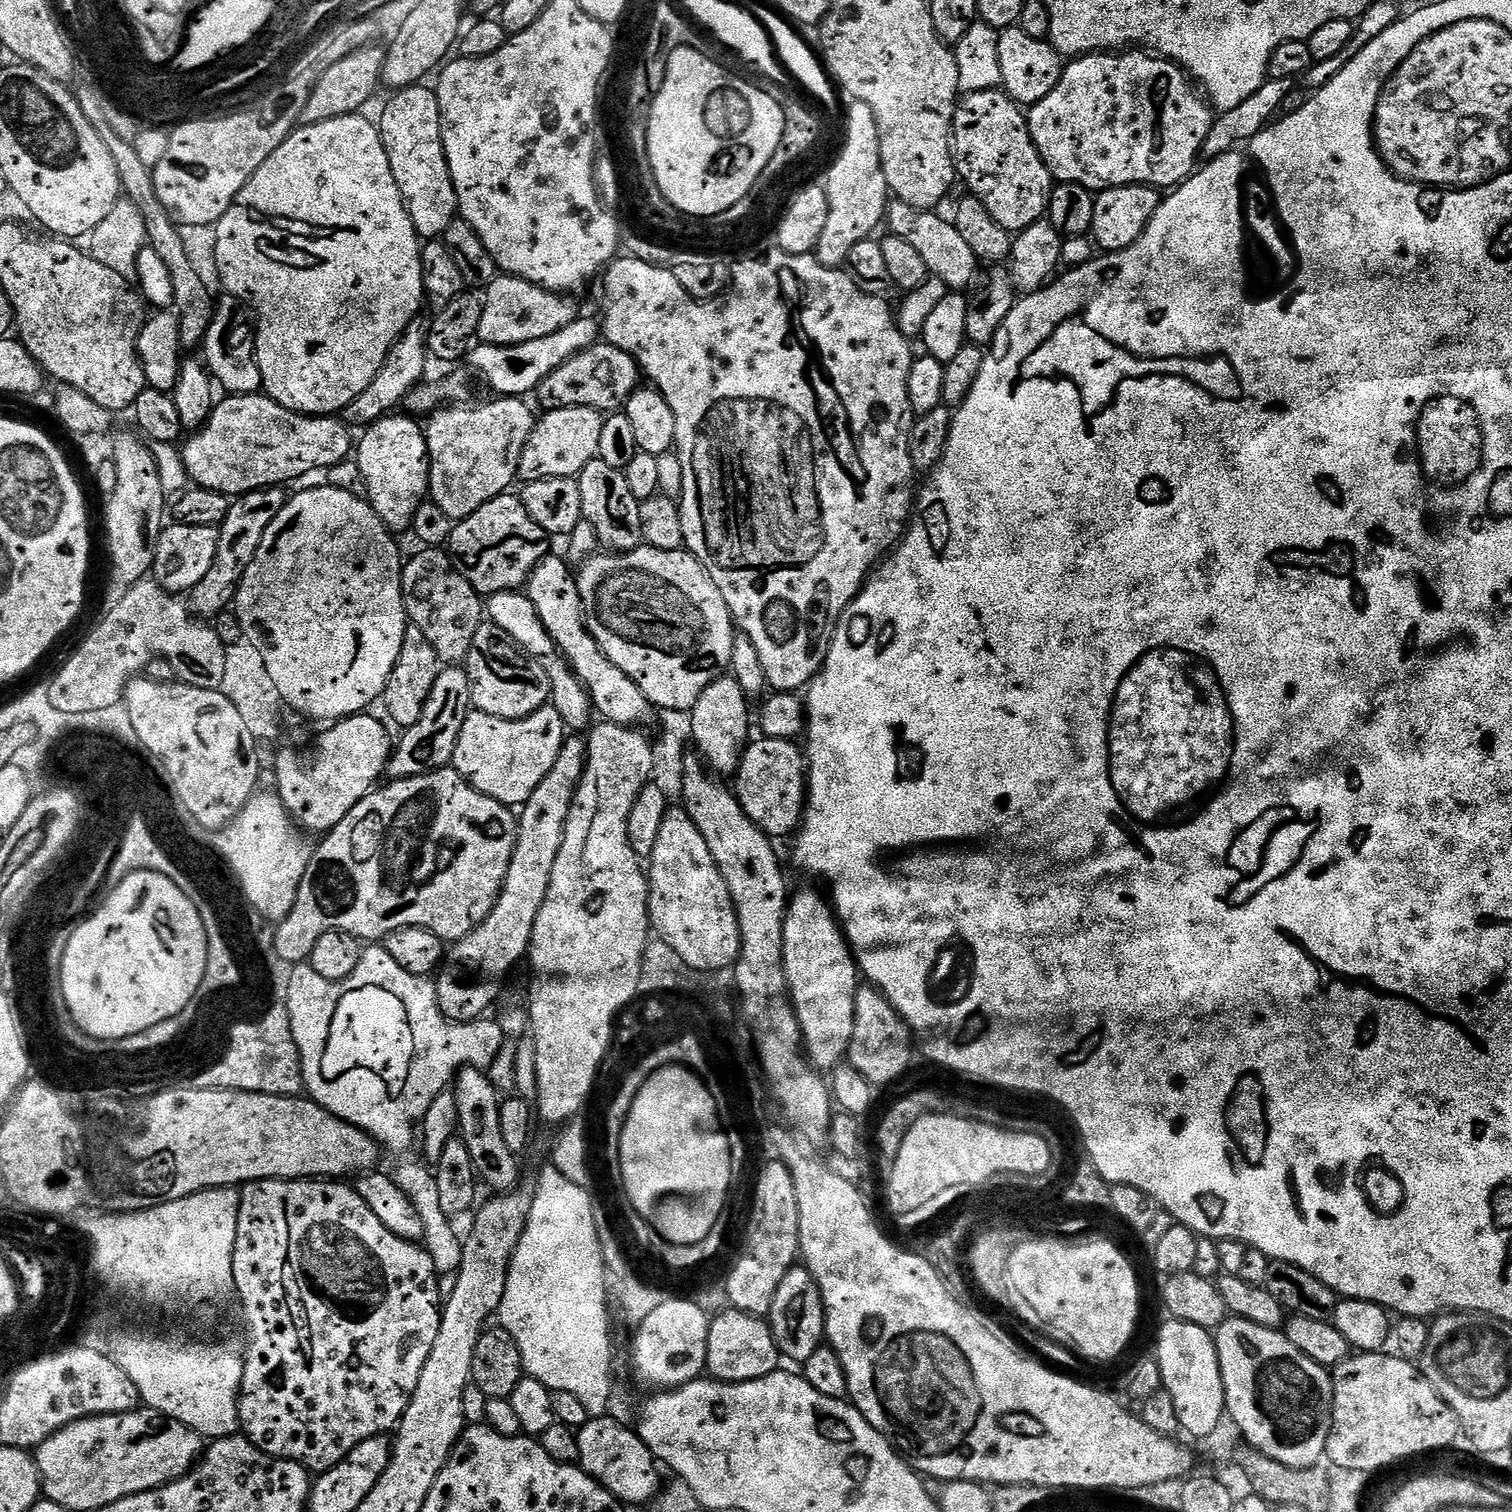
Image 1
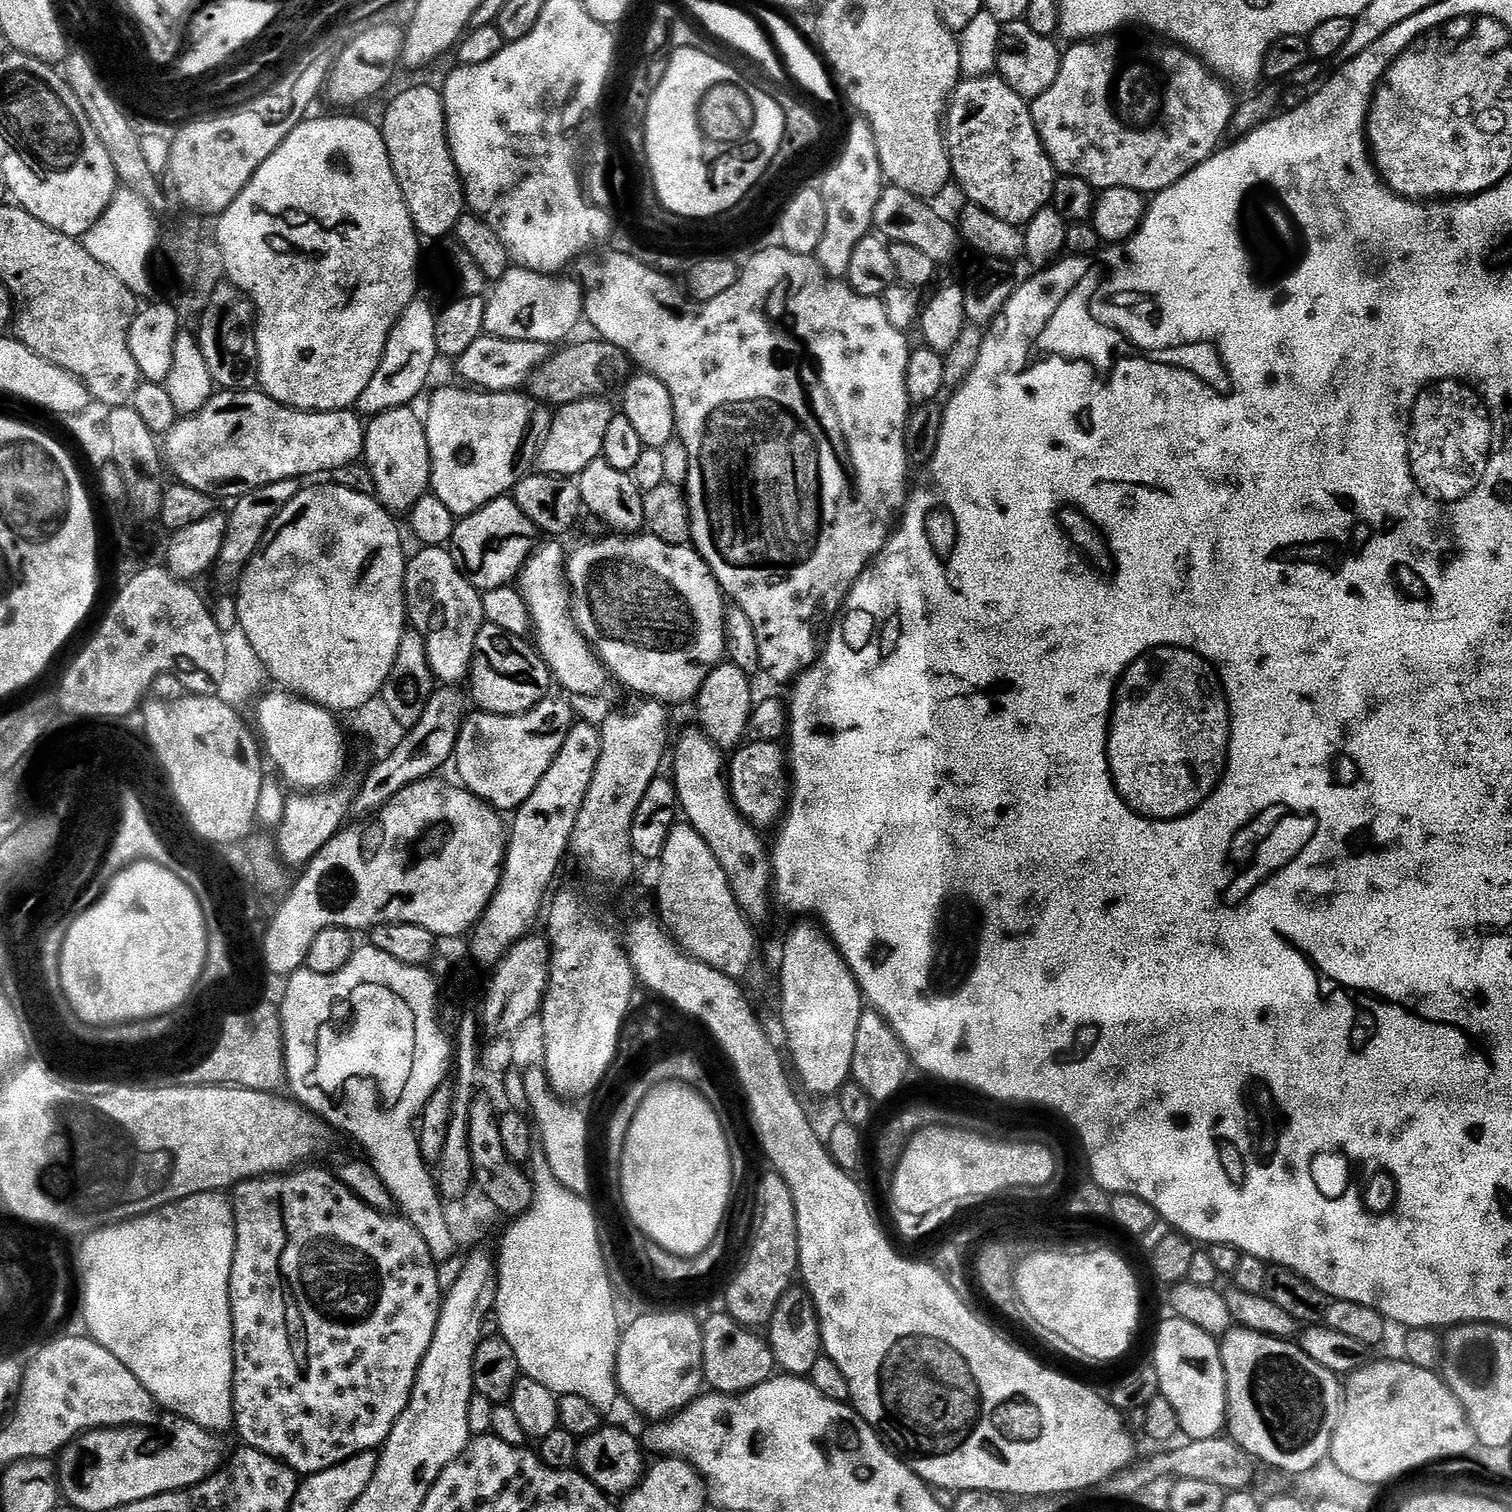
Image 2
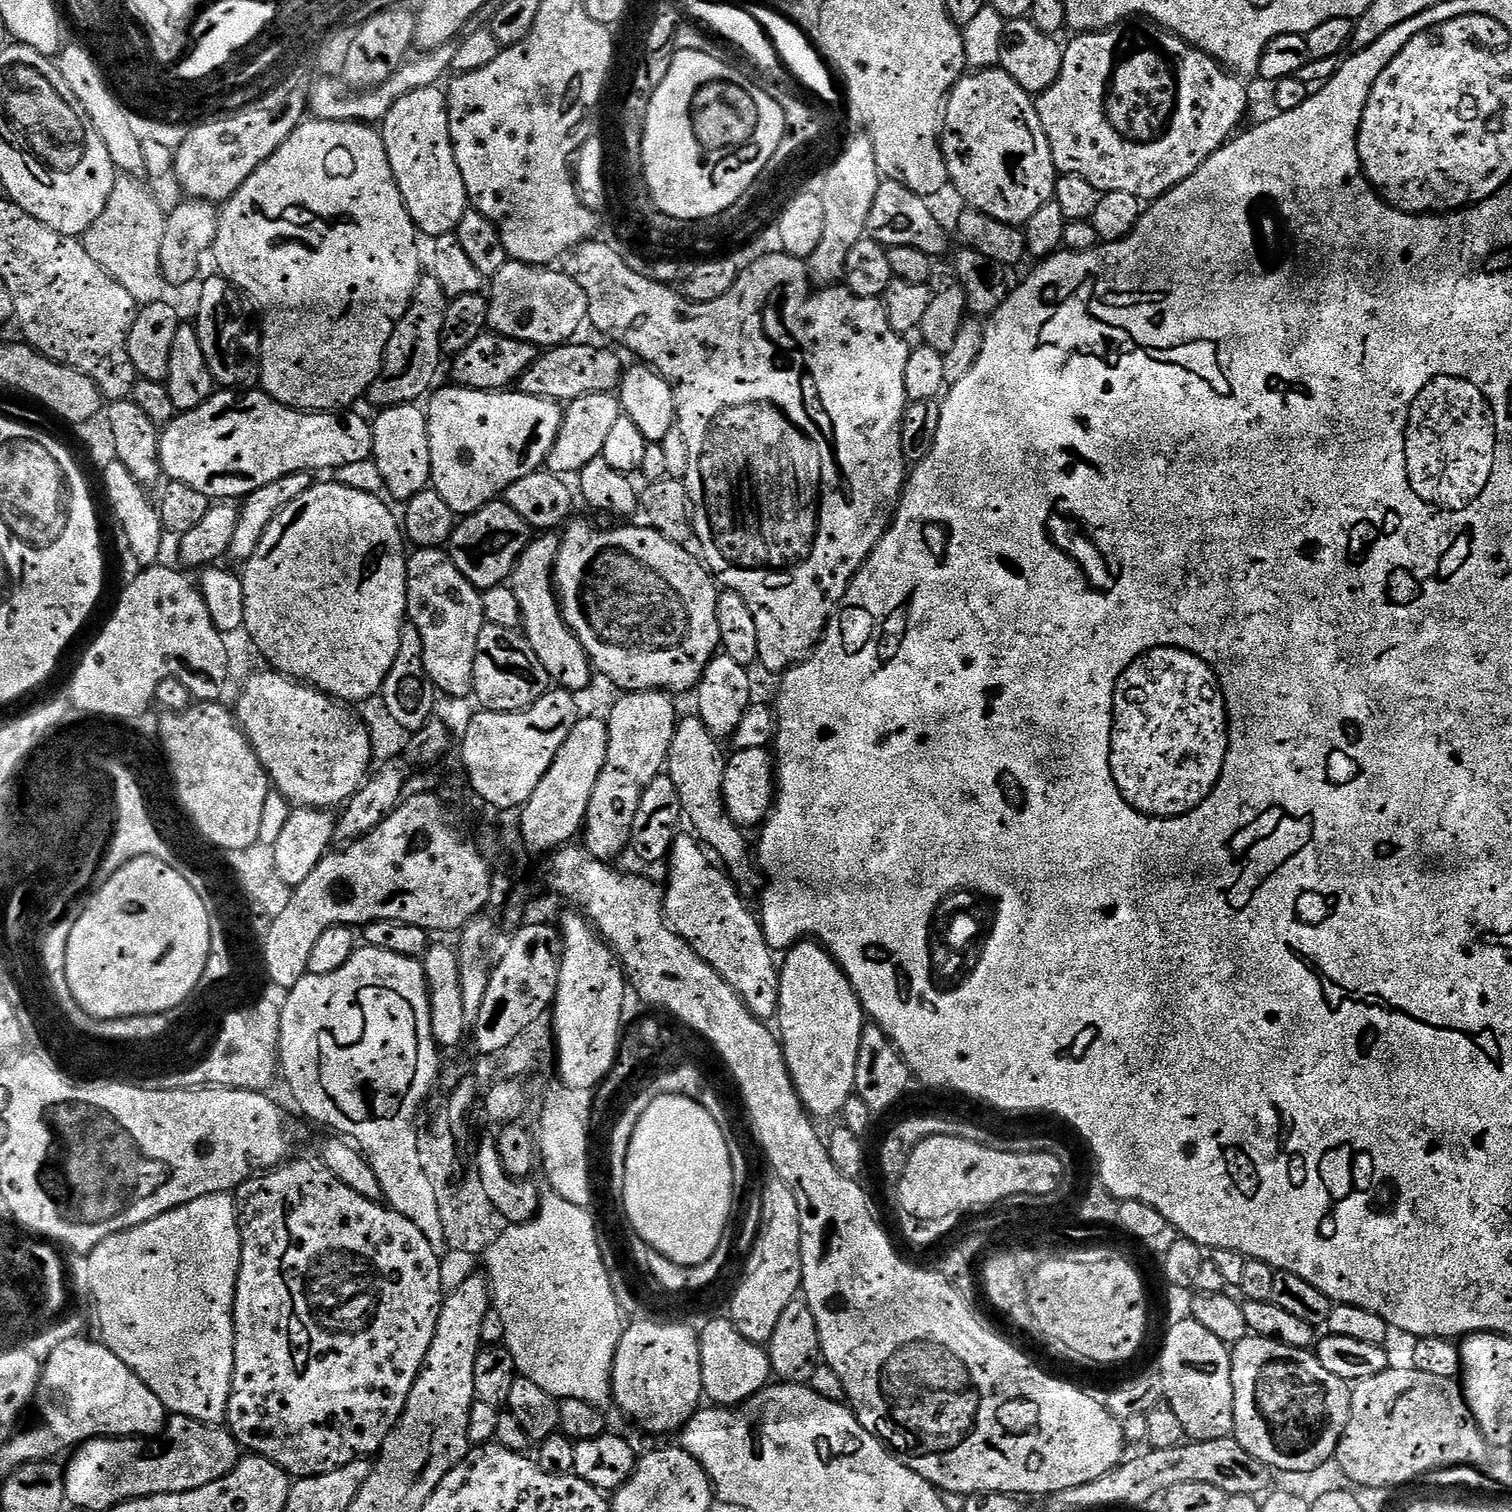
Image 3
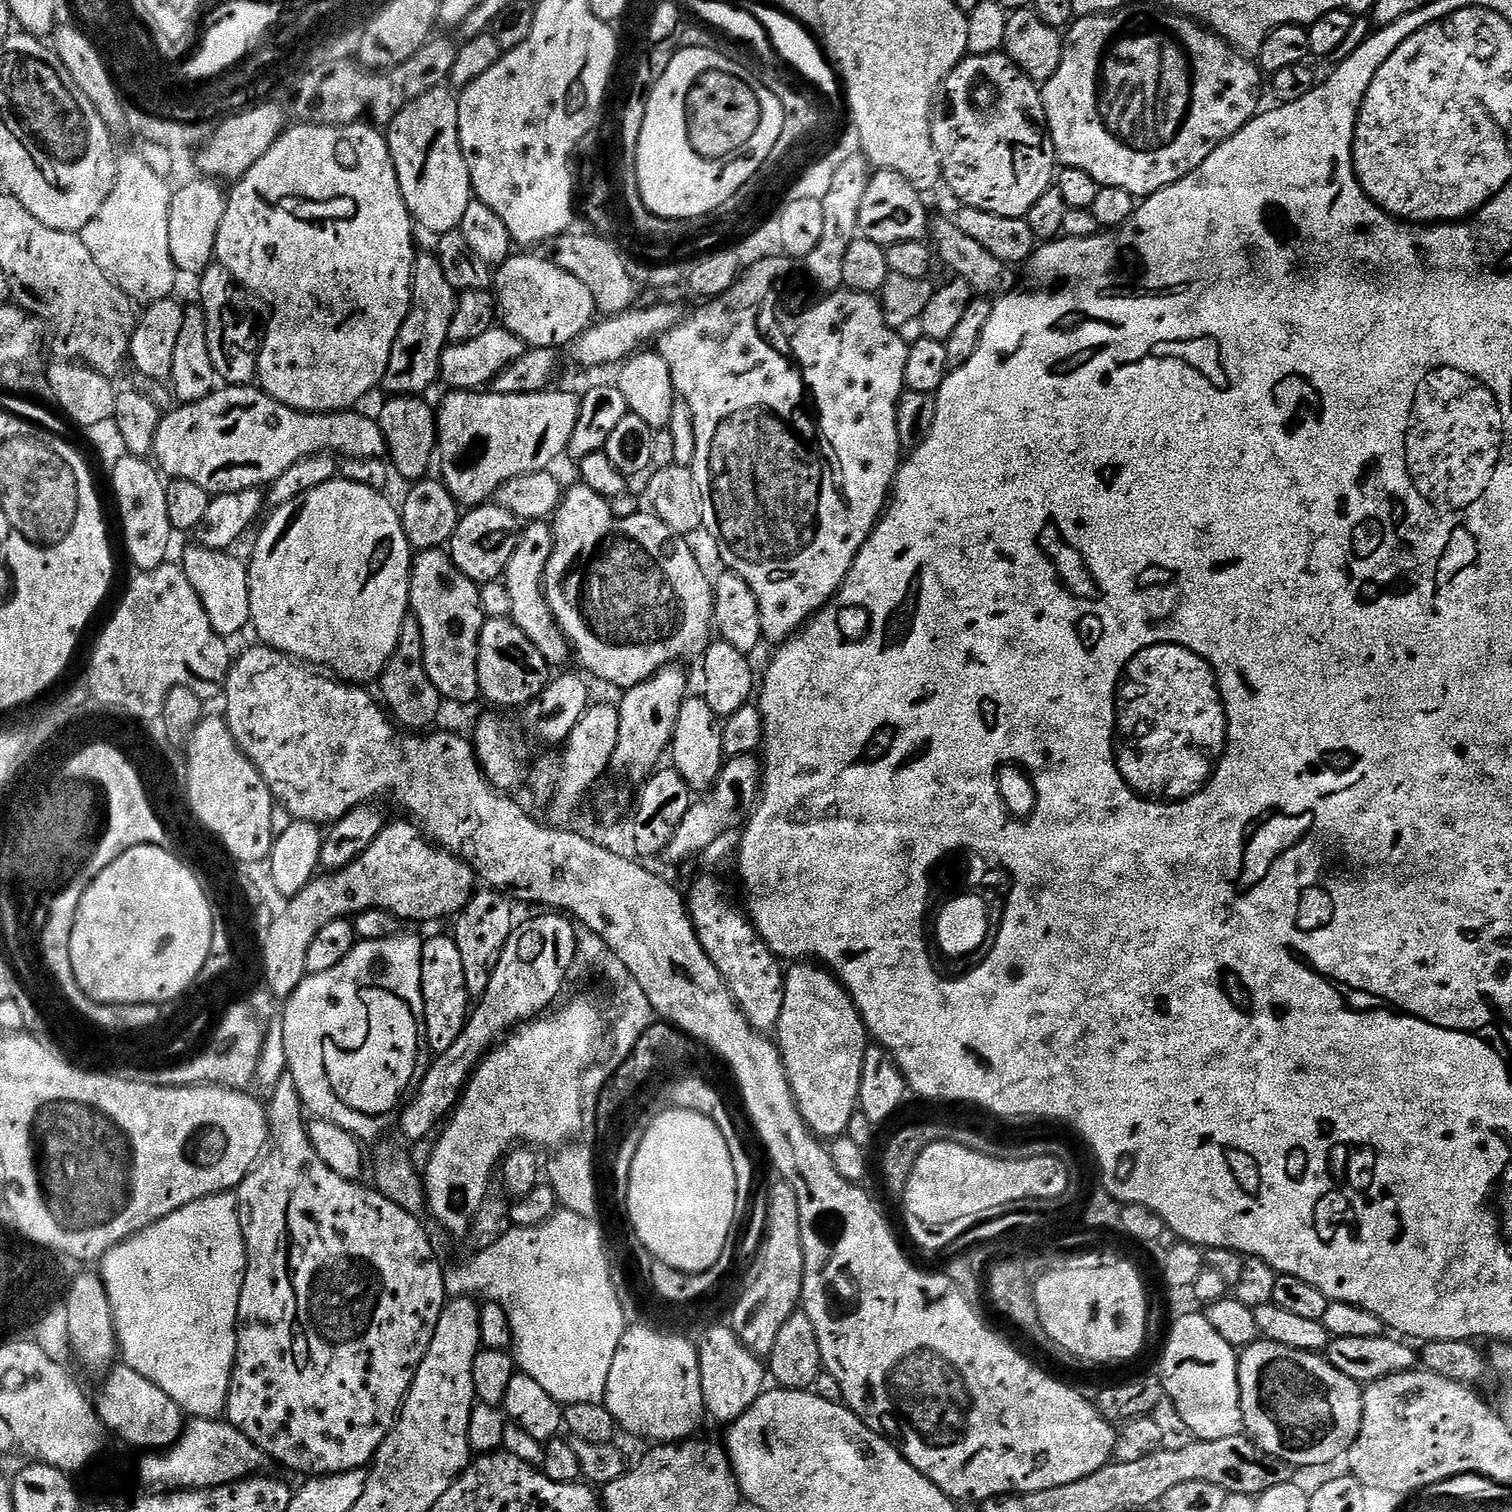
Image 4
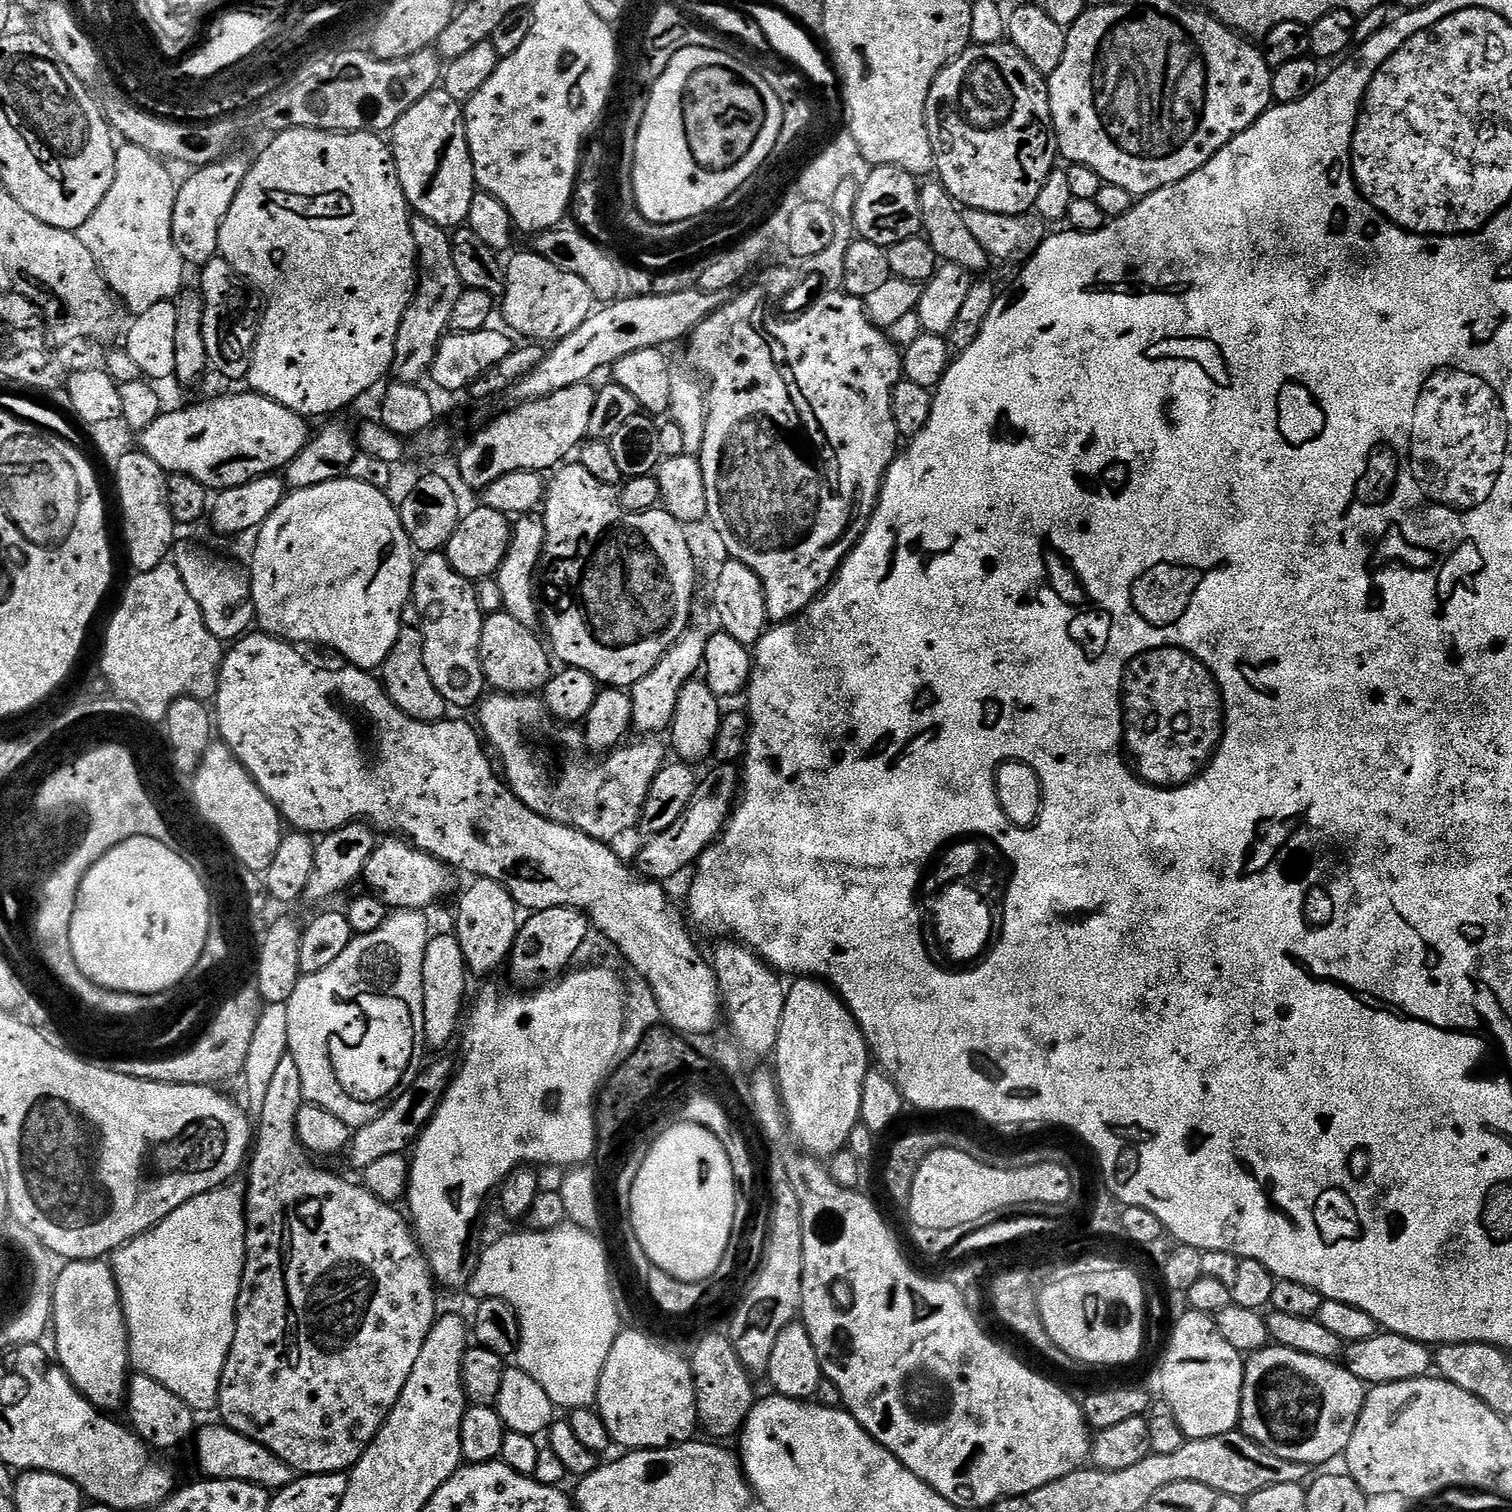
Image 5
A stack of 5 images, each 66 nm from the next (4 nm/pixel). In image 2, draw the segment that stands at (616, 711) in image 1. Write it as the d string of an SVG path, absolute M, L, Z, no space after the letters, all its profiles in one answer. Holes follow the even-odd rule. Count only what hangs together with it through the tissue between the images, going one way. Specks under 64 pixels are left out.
M541 543L532 553L518 577L518 591L530 610L535 647L546 666L552 672L552 679L576 696L604 696L608 692L610 673L604 667L596 649L580 632L572 616L572 589L568 586L566 551L563 543Z

